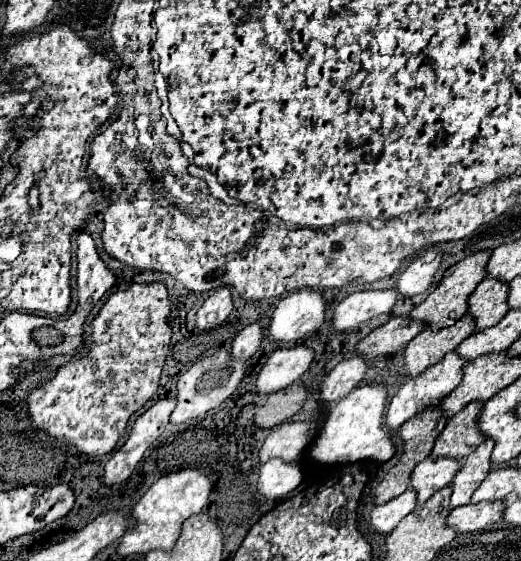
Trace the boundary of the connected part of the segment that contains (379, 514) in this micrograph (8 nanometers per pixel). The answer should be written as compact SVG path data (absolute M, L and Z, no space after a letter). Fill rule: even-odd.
M408 488L404 494L400 494L398 498L392 498L384 506L376 506L370 512L370 526L380 534L388 534L414 508L416 508L416 492Z

